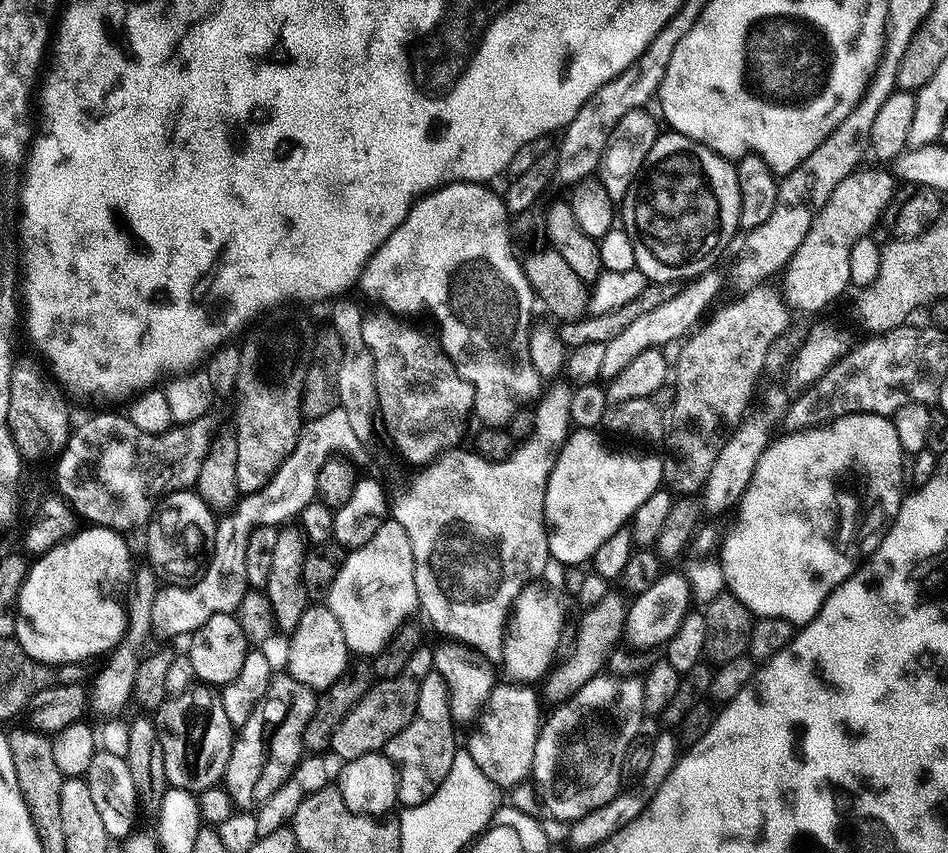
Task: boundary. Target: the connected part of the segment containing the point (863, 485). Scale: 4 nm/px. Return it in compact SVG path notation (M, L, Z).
M855 412L849 416L843 416L837 420L831 420L826 426L818 428L803 428L800 432L788 432L771 441L767 450L758 458L758 466L754 466L754 478L750 478L750 486L746 486L744 496L740 499L735 509L736 521L720 548L718 559L721 564L722 574L725 576L726 588L731 595L738 598L751 610L753 617L782 618L793 626L803 626L810 623L816 617L818 610L826 602L826 598L846 578L856 573L857 568L873 556L878 546L884 541L884 535L888 533L888 527L896 520L900 509L900 501L906 495L906 453L898 442L898 434L894 431L891 419L887 416L870 414L869 412Z

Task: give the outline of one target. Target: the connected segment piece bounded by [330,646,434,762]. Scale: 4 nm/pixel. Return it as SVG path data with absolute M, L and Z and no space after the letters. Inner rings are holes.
M421 646L410 654L410 662L406 662L406 670L389 680L376 680L372 688L363 698L353 706L346 718L334 730L334 738L330 751L338 754L338 758L343 762L362 758L362 754L379 752L398 734L410 721L416 716L416 707L418 706L418 690L422 678L430 674L434 669L432 667L433 649L428 646Z

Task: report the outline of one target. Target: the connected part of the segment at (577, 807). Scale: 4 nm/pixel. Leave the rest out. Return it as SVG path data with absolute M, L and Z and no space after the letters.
M596 676L578 694L574 694L563 704L557 704L547 713L540 725L540 733L534 746L534 762L531 779L536 780L536 792L544 803L544 808L556 820L571 822L582 818L582 814L590 814L590 810L598 810L598 806L606 806L610 798L614 798L622 790L622 762L626 758L626 750L630 742L641 735L640 723L646 719L644 711L643 679L632 676Z

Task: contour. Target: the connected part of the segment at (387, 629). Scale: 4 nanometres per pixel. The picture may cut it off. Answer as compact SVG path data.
M394 519L385 520L382 526L378 526L374 538L370 538L370 542L366 542L366 546L358 546L351 549L344 557L344 565L342 570L338 570L338 578L334 578L334 586L330 586L328 591L328 599L326 601L328 608L334 614L334 618L338 618L338 626L342 626L342 634L346 634L346 646L349 653L355 654L360 658L371 658L379 654L386 646L386 642L390 642L390 638L398 629L413 619L412 615L417 615L420 599L418 598L418 586L414 582L414 550L410 548L410 537L406 534L406 530L402 530L402 526Z

